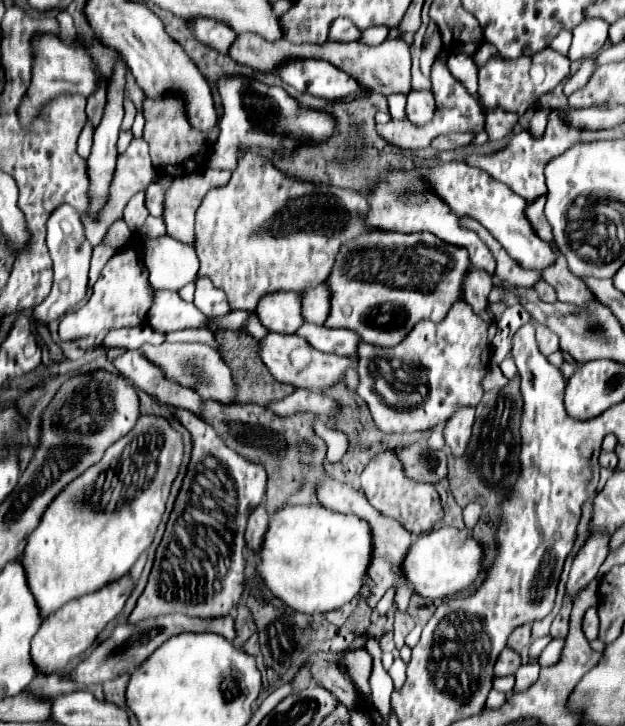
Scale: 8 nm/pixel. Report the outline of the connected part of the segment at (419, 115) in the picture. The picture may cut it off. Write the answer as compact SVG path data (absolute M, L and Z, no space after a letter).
M419 90L407 94L407 118L417 124L425 126L433 120L435 114L435 100L431 90Z

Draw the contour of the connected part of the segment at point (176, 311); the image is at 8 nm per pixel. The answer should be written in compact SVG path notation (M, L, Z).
M157 290L153 306L149 310L147 322L153 330L169 332L169 330L183 330L183 328L205 328L209 318L201 316L197 308L185 300L177 292Z

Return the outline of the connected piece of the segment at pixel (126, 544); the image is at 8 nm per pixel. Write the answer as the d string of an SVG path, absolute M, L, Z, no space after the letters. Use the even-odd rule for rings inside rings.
M141 416L137 426L117 444L113 444L99 464L85 470L53 498L41 516L41 524L31 532L19 560L43 618L57 612L69 600L95 592L129 572L135 560L153 542L171 484L181 464L181 456L183 438L169 426L167 418ZM125 450L127 464L133 464L133 474L129 486L123 486L123 500L109 510L97 506L87 508L87 490L95 484L97 476L105 472L105 468L123 464Z

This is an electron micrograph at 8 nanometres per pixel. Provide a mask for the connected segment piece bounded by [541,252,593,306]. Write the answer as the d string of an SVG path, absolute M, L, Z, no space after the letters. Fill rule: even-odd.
M557 252L557 260L549 268L541 270L541 278L545 282L549 282L551 286L555 286L557 300L561 300L561 302L571 302L575 306L583 306L585 302L589 302L593 298L589 288L583 284L583 280L569 272L569 268L565 264L565 256L561 256L561 252Z

